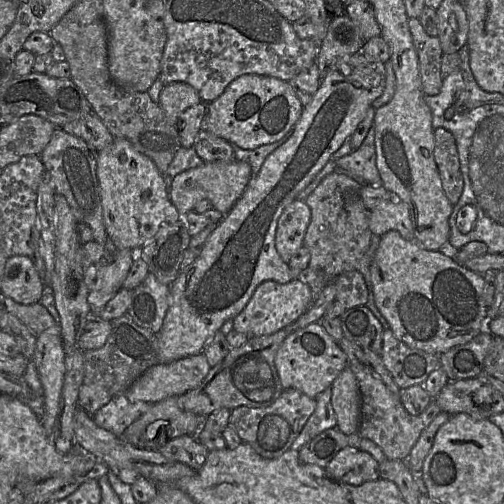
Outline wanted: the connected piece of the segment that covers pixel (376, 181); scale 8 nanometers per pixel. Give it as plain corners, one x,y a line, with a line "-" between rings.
375,125
370,127
362,145
335,161
335,169
355,174
360,184
380,185
381,177
376,165

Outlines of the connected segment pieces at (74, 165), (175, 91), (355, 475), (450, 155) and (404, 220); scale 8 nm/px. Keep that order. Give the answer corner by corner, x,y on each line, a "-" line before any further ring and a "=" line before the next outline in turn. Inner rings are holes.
55,128
48,145
40,154
45,171
49,173
55,193
63,195
78,223
86,223
92,230
93,241
105,245
108,238
102,215
100,186
97,177
98,151
83,139
71,135
61,128
=
184,82
166,84
160,94
159,105
170,124
177,126
179,116
188,108
201,102
198,92
=
343,448
328,463
326,470
336,479
351,485
380,478
379,462
359,448
=
445,128
434,130
434,158
444,193
449,202
455,205
462,195
464,180
455,137
=
391,199
380,203
370,210
368,224
374,235
396,230
405,240
415,240
410,211
403,201

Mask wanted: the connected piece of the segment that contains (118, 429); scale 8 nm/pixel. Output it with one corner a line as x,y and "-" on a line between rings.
125,393
116,395
97,411
94,416
94,422
101,428
104,428
116,436
121,436
126,428
146,412
150,403
137,401
130,402

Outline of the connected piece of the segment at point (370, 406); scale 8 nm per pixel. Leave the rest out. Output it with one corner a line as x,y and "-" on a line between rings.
349,363
357,378
361,393
361,421
358,434
376,443
391,460
406,462
422,431
439,415
441,409
432,401
419,415
411,415
402,404
399,395
393,394
364,363

